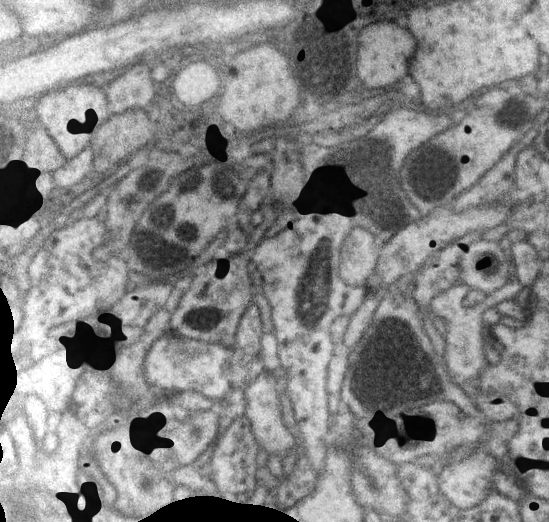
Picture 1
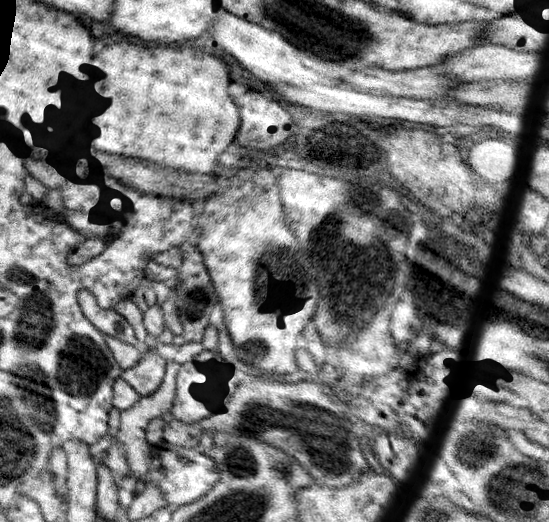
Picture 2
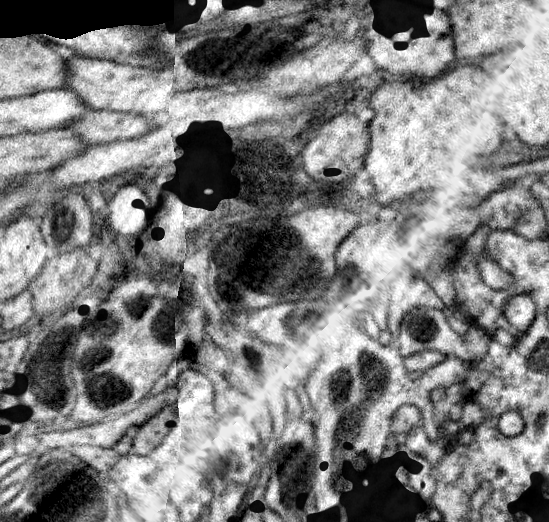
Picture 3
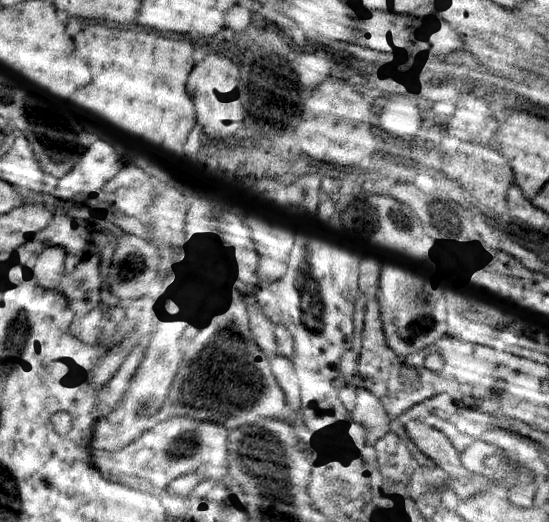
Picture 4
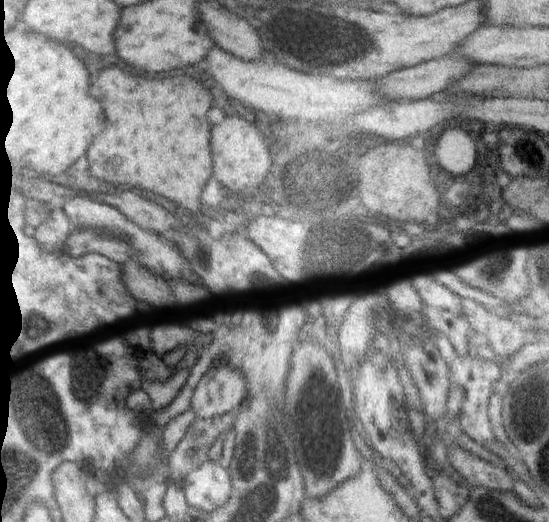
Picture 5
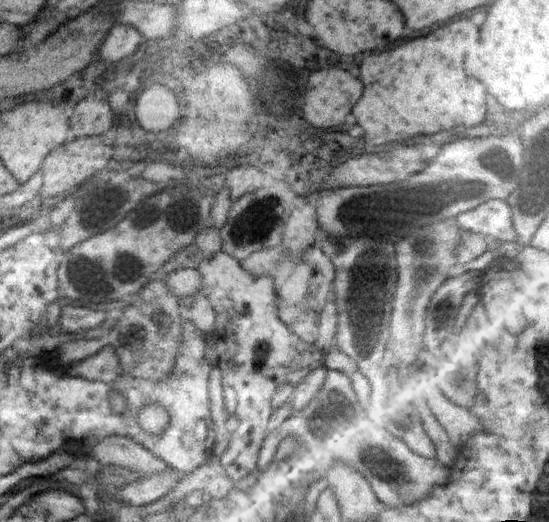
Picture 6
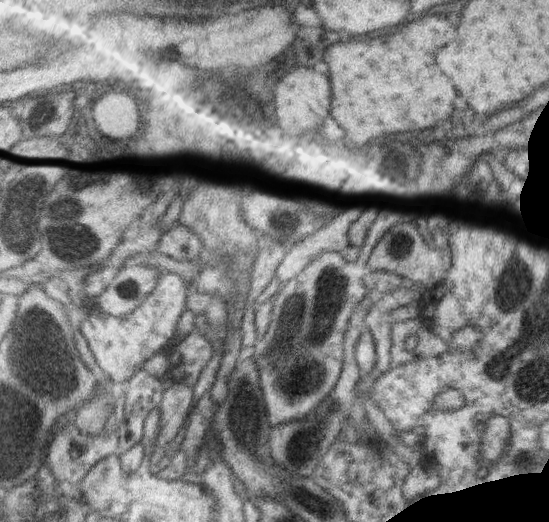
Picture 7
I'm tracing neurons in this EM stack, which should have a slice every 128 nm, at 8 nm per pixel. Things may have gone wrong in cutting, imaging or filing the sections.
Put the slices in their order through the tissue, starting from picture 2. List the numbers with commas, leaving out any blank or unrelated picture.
2, 5, 3, 7, 1, 4, 6

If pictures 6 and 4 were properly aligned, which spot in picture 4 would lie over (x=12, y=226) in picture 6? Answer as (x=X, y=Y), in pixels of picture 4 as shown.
(x=524, y=239)

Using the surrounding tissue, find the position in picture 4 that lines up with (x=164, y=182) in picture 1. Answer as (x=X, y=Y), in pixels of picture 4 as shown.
(x=432, y=227)

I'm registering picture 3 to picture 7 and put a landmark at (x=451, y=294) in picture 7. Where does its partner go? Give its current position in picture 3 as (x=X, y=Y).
(x=488, y=366)

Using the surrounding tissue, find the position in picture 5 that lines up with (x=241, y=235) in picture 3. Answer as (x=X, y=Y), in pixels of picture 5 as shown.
(x=345, y=229)

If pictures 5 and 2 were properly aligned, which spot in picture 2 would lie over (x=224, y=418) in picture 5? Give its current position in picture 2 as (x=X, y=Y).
(x=202, y=419)

